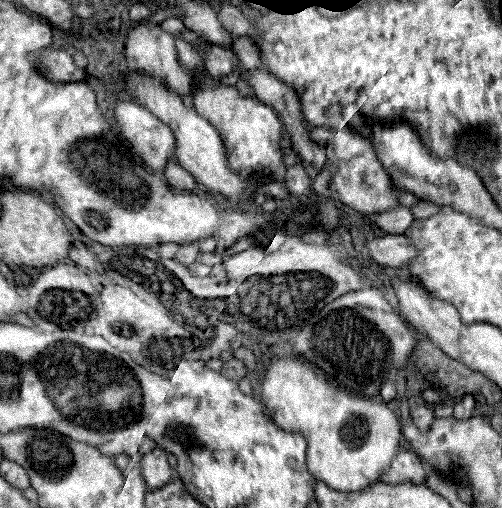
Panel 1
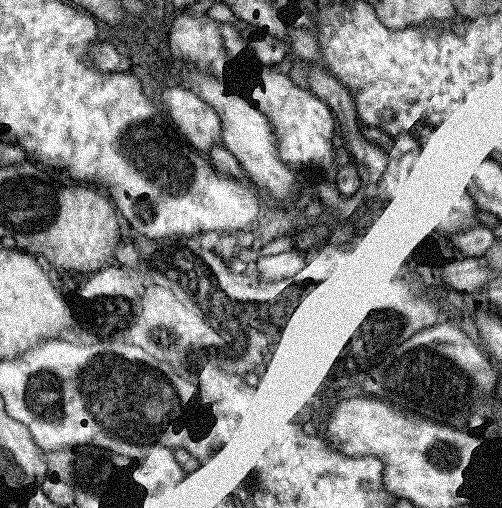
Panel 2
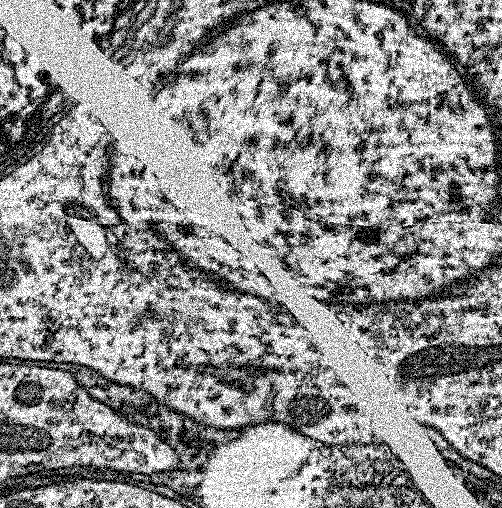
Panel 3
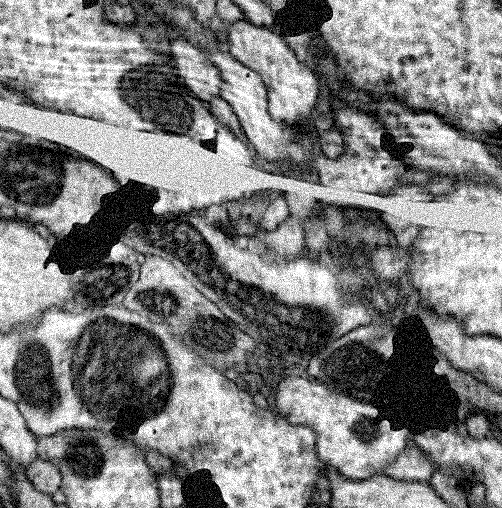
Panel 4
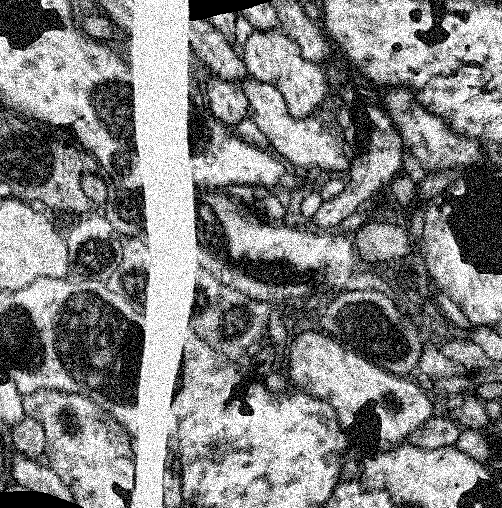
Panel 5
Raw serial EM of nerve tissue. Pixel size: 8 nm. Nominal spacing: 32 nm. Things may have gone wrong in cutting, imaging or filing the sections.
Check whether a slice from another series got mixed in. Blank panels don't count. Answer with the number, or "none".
3

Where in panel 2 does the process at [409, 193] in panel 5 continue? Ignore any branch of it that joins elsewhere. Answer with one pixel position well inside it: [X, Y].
[475, 242]

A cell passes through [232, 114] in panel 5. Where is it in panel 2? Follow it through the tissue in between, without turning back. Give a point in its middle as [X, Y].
[201, 124]

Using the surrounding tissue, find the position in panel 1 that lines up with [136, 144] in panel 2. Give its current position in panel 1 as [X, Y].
[84, 158]

